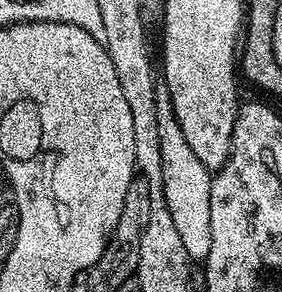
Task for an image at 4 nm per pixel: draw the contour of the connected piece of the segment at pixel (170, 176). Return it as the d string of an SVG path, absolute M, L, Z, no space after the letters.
M163 80L157 81L154 88L154 104L158 104L158 140L162 144L162 172L160 175L164 177L164 205L170 212L170 217L174 219L174 225L178 231L178 237L182 239L182 245L186 248L189 259L193 263L203 263L204 257L210 252L210 184L212 183L213 171L206 168L206 164L202 164L202 160L198 160L198 156L194 156L194 152L190 148L190 144L186 144L186 136L182 136L182 128L178 124L178 116L174 116L174 104L170 100L170 92L166 88Z

